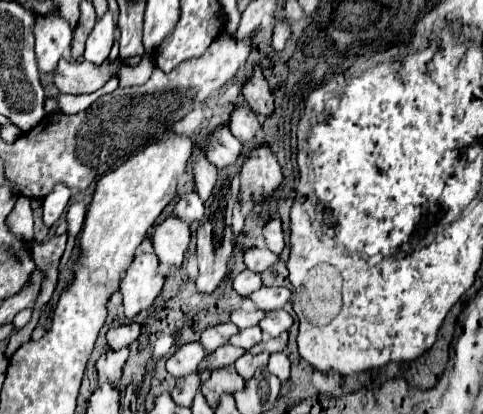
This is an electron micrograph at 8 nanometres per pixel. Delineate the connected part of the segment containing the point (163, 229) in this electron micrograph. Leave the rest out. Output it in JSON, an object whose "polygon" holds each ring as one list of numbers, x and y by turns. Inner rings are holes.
{"polygon":[[166,218,154,232,154,250,158,260,170,268,180,268,190,246,190,228,178,218]]}

